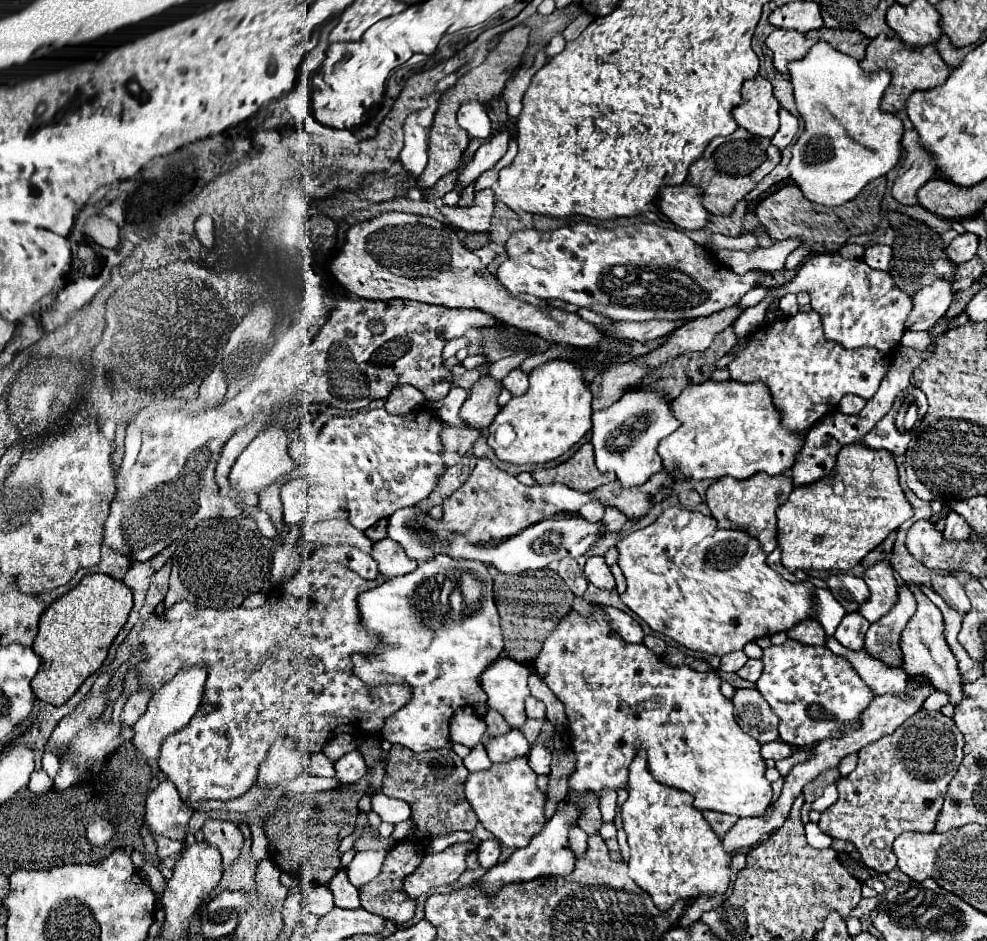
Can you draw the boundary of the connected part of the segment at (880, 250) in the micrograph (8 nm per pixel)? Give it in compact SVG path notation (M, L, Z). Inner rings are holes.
M885 244L869 246L869 248L865 250L863 260L865 260L871 268L887 270L887 268L889 268L889 262L891 262L891 248L889 248L889 246L885 246Z

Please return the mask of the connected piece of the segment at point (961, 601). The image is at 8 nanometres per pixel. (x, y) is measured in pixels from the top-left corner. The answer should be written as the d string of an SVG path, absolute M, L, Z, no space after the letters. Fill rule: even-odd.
M933 572L931 574L931 584L933 584L933 590L953 608L957 610L961 616L969 614L971 610L971 602L961 586L961 582L951 576L949 572Z

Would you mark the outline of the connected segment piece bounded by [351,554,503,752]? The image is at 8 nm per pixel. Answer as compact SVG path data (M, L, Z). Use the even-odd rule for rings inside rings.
M445 554L435 556L433 560L421 562L413 572L405 574L405 576L397 576L391 580L385 580L383 584L359 594L357 598L357 606L359 606L359 624L361 628L365 628L367 632L375 634L379 638L377 646L367 652L367 654L351 654L351 662L353 662L353 674L357 678L361 678L371 690L379 688L379 686L391 686L391 684L407 684L411 688L411 700L397 710L395 714L391 714L389 718L385 718L381 736L383 740L389 740L391 744L401 744L413 752L425 752L425 750L437 750L437 748L451 748L451 740L449 740L449 708L459 708L459 706L471 706L477 702L487 702L487 694L481 688L481 672L499 658L501 650L503 650L503 634L501 634L501 626L499 626L499 614L493 602L493 578L489 576L489 570L483 562L475 562L475 560L453 560ZM455 568L463 568L463 570L471 570L477 578L485 580L485 588L481 592L483 596L483 604L481 610L477 610L473 616L467 616L463 620L435 620L433 610L431 610L431 618L427 610L419 610L415 606L415 602L411 602L415 590L433 576L439 574L447 574L449 570Z

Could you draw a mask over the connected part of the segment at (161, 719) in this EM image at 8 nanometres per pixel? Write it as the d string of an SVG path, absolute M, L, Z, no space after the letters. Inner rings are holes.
M195 664L195 666L189 666L189 668L181 668L173 676L173 680L165 682L159 690L155 690L151 694L151 700L147 704L147 712L133 726L133 730L135 730L133 744L139 752L139 756L147 760L151 770L159 768L157 766L157 756L159 756L159 746L161 746L163 738L167 734L173 734L173 732L181 730L183 726L187 726L189 720L195 716L195 712L201 704L203 692L205 692L205 680L207 680L207 666L205 664Z

